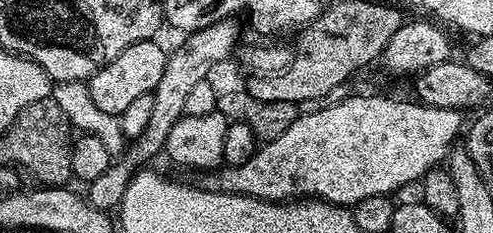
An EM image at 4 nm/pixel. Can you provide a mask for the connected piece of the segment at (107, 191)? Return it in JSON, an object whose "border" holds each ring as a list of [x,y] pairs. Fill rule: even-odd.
{"border":[[[232,17],[225,18],[221,22],[213,23],[209,27],[190,33],[185,43],[177,51],[170,53],[167,57],[167,68],[163,68],[163,77],[152,92],[153,96],[153,115],[147,122],[147,128],[137,138],[132,139],[129,151],[121,159],[110,161],[107,172],[99,176],[87,186],[87,197],[89,203],[95,208],[106,212],[112,211],[115,204],[123,200],[123,192],[127,192],[127,184],[132,180],[133,175],[142,169],[153,157],[164,151],[167,136],[171,136],[171,128],[185,114],[187,104],[187,92],[195,88],[195,84],[206,81],[210,77],[209,73],[216,68],[220,62],[228,60],[229,56],[238,49],[237,37],[241,30],[236,26],[237,23]]]}

